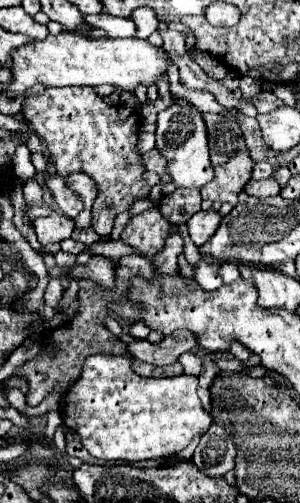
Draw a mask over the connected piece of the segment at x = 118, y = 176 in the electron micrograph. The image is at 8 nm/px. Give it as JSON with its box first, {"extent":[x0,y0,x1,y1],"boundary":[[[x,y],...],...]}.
{"extent":[22,88,150,236],"boundary":[[[46,88],[42,94],[28,96],[22,102],[22,114],[46,142],[60,176],[84,172],[98,184],[100,198],[92,208],[96,234],[108,236],[116,214],[126,212],[134,200],[150,194],[150,186],[142,180],[146,168],[138,152],[138,110],[126,104],[108,106],[92,88]]]}

